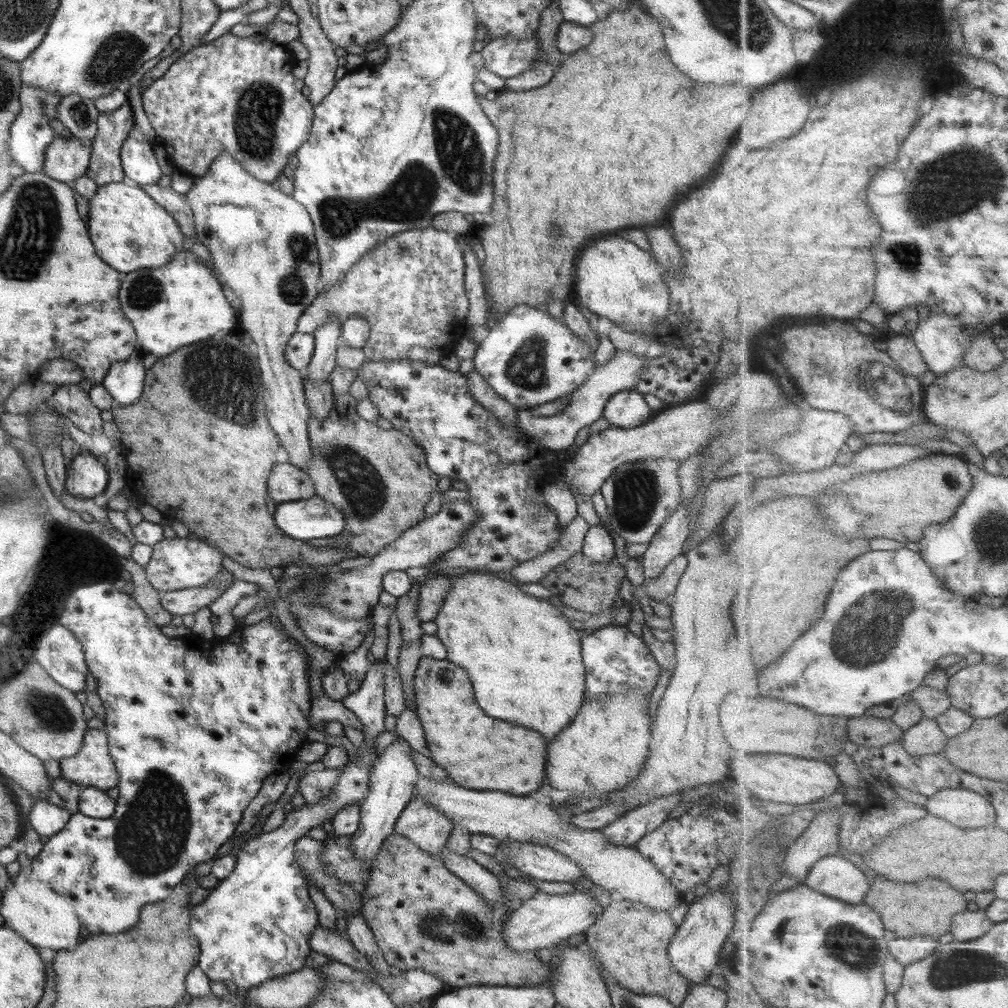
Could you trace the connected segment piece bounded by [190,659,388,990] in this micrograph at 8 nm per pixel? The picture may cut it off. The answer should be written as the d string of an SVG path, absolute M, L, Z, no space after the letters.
M386 659L370 664L360 688L355 693L350 692L344 700L346 708L349 708L358 720L364 726L364 744L359 747L359 756L353 758L343 767L343 772L337 777L337 782L332 791L327 794L317 804L311 806L304 805L298 810L293 810L278 828L271 832L262 832L248 842L242 844L240 852L236 856L236 865L229 876L222 879L215 889L210 892L203 892L202 902L192 908L192 918L190 926L192 934L196 934L200 942L200 955L197 958L197 965L204 974L208 975L210 980L218 980L228 983L232 988L250 990L256 988L258 984L276 978L276 976L285 976L290 972L300 970L306 964L306 956L312 952L310 947L310 937L314 927L318 925L318 914L314 903L308 894L308 884L305 877L296 864L294 854L295 842L308 835L308 832L316 826L322 826L328 822L337 813L340 813L345 807L360 805L364 798L367 798L369 775L372 768L380 758L380 750L375 748L376 738L387 730L384 728L386 720L386 703L384 690L384 663Z

